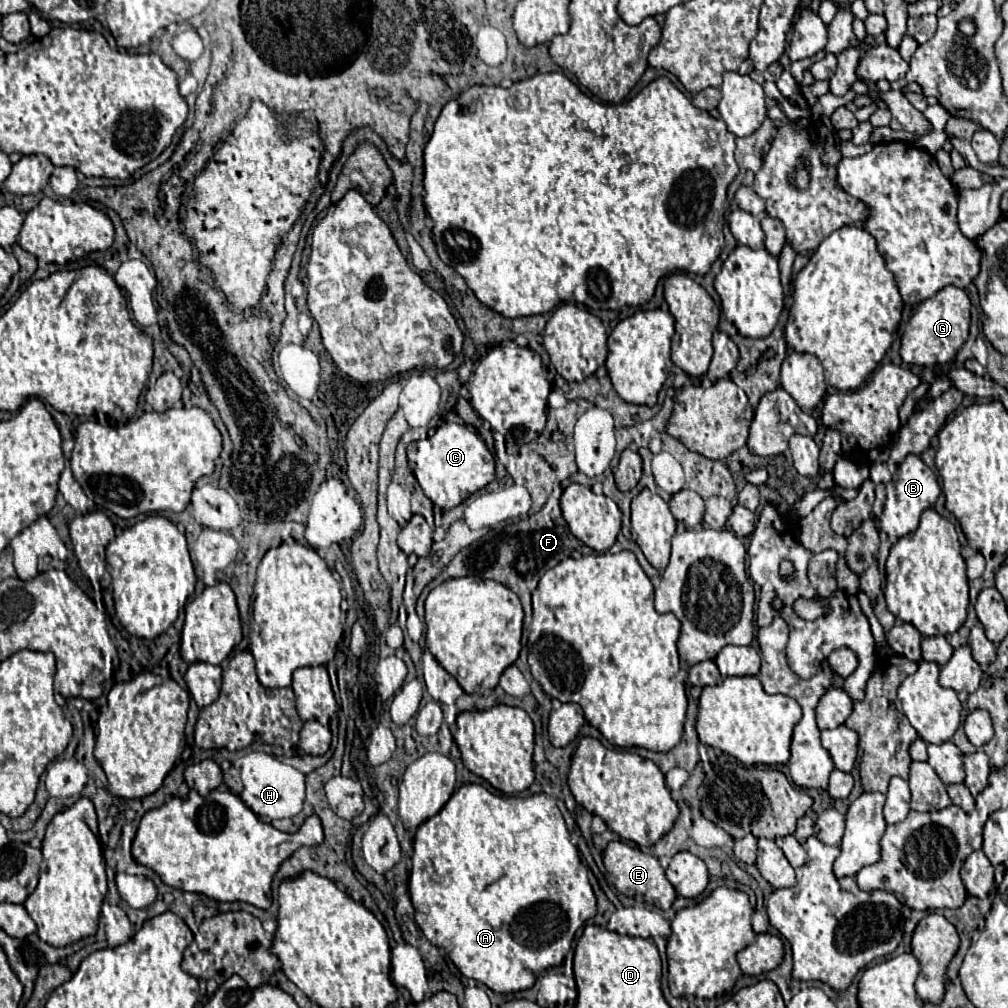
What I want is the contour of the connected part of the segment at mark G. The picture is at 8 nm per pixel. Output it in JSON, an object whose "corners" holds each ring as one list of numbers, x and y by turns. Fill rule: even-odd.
{"corners":[[945,286,933,298,927,298,917,306,911,320,905,326,901,338,901,358,911,366,943,366,949,364,957,350,965,344,969,336,971,301,965,290,957,286]]}

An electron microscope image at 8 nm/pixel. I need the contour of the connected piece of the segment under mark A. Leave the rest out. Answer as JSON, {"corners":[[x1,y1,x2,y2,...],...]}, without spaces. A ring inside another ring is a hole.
{"corners":[[479,784,457,788,441,812,417,828,409,896,425,938,445,948,463,976,499,994,527,990,543,970,559,966,577,928,597,914,588,868,571,842,557,800,543,792,525,798,497,796]]}

